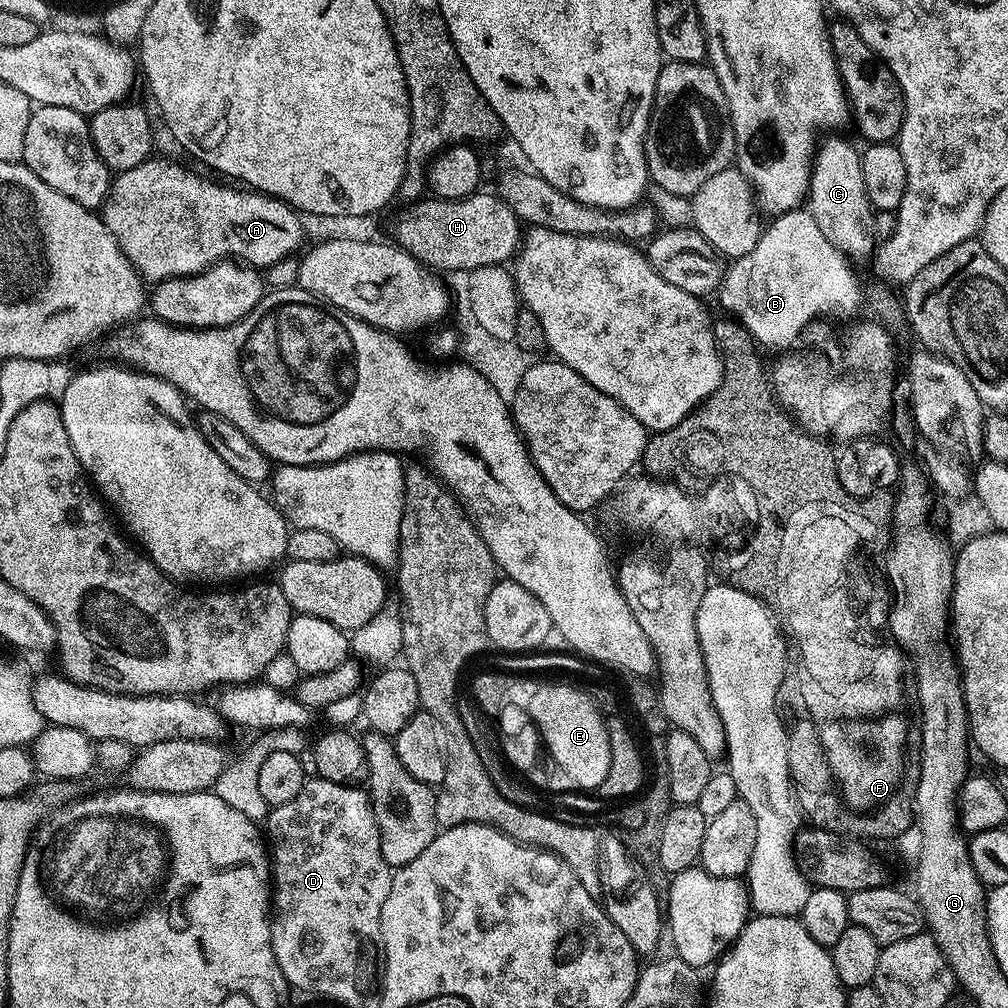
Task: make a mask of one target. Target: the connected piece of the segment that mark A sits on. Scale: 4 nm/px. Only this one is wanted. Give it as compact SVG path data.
M156 159L143 160L138 166L119 173L111 181L108 197L102 205L103 222L116 239L116 247L145 281L159 282L171 276L193 276L225 258L235 258L257 270L265 270L271 264L286 259L303 242L301 213L284 201L228 182L215 184L212 180L204 181L198 173L172 160Z

